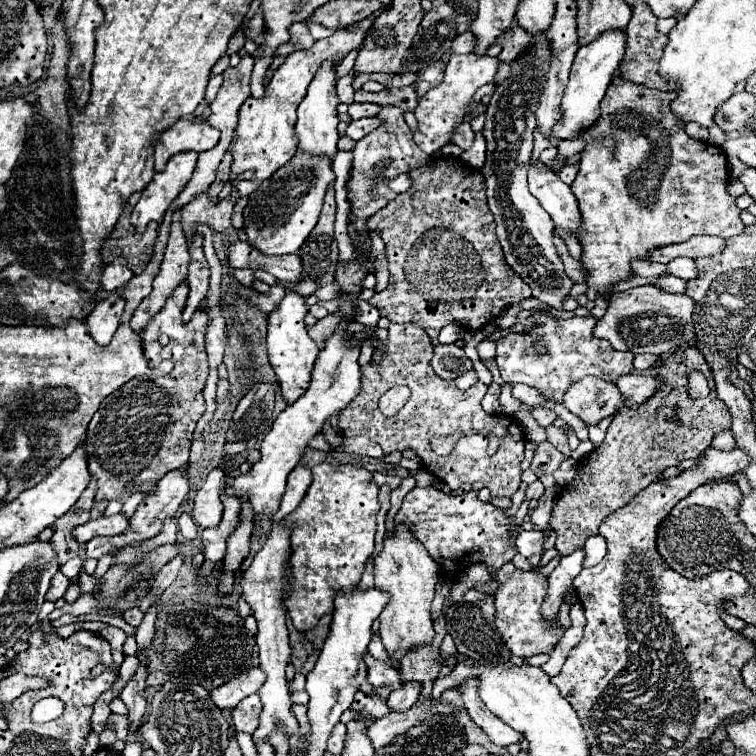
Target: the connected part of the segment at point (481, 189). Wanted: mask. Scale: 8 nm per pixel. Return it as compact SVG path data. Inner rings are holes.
M438 157L428 161L424 167L412 169L412 185L406 193L400 193L386 207L368 219L368 229L378 231L386 243L390 285L382 293L374 293L370 303L378 307L382 317L392 323L414 323L430 337L438 337L440 329L456 321L468 329L480 329L494 321L504 307L520 303L532 297L532 289L526 287L522 277L514 273L504 261L502 247L494 231L494 217L486 205L486 185L478 169L466 167L462 161L450 161Z

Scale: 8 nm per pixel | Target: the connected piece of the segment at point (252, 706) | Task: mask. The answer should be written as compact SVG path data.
M256 693L248 695L246 699L242 699L242 703L232 709L232 721L234 721L236 731L254 733L254 727L258 725L260 711L262 711L262 703L260 703Z

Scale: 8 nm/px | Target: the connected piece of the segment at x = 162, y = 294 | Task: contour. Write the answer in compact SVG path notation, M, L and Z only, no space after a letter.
M176 209L174 217L172 217L166 253L164 253L160 271L152 283L152 293L146 299L142 299L142 303L138 305L138 309L134 311L134 315L130 319L130 325L134 325L136 331L142 331L146 327L150 317L154 313L158 313L158 309L162 309L166 295L170 295L170 291L174 291L174 287L178 283L182 283L188 275L190 255L188 255L188 241L186 241L180 217L182 217L182 209Z

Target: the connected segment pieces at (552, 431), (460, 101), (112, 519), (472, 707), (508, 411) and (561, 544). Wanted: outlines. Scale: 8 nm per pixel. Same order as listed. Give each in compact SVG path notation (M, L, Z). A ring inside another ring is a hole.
M550 425L550 427L546 427L546 435L548 435L548 441L560 451L560 453L564 453L566 457L570 457L570 447L568 447L568 443L566 443L566 437L558 431L558 427L554 427L554 425Z
M452 53L450 55L444 81L438 87L430 89L420 101L420 105L414 109L414 115L418 119L418 131L414 133L414 141L426 155L432 155L434 151L442 149L450 141L450 133L458 125L458 119L462 119L462 115L466 113L466 103L470 103L478 87L494 81L496 67L498 67L498 61L492 61L492 57L488 55L484 57L476 53L468 53L468 55Z
M116 513L116 515L110 515L110 517L102 515L98 519L90 519L84 525L78 525L74 529L74 537L80 543L86 543L86 541L90 541L96 535L120 535L128 527L130 527L130 521L122 513Z
M468 679L466 683L462 683L462 699L466 705L468 715L472 717L472 721L490 737L492 743L500 745L500 747L508 747L512 743L520 743L524 739L524 735L520 731L514 731L510 725L502 723L502 719L498 719L496 715L492 715L488 711L488 707L482 703L482 699L476 693L476 679Z
M502 385L502 395L500 395L500 407L502 407L502 415L508 415L508 417L514 417L514 413L522 407L524 403L520 399L514 399L512 393L510 393L510 385Z
M696 347L662 353L656 361L656 369L656 379L662 379L662 387L642 405L616 411L602 445L578 461L576 477L560 491L550 519L550 527L558 533L556 549L560 555L570 555L570 551L584 547L584 539L598 535L598 525L610 513L624 507L638 491L658 481L666 467L678 465L684 459L696 459L708 449L714 435L732 427L730 411L726 403L716 397L712 371ZM690 369L702 369L708 377L710 395L706 399L688 397L686 377Z

